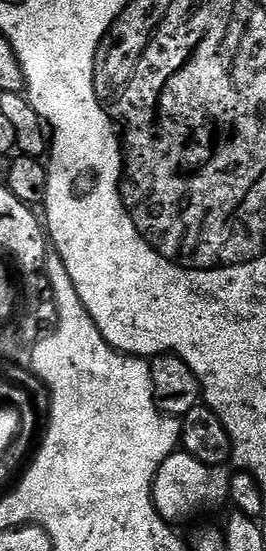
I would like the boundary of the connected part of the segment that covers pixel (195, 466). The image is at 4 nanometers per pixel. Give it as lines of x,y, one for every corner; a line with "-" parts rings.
182,449
172,452
170,457
159,466
158,473
152,482
152,500
155,503
156,512
166,520
169,525
177,525
182,519
198,512
200,509
208,509
222,505
229,500
229,483
232,480
233,472
227,464
222,466
203,465
200,461
190,457

